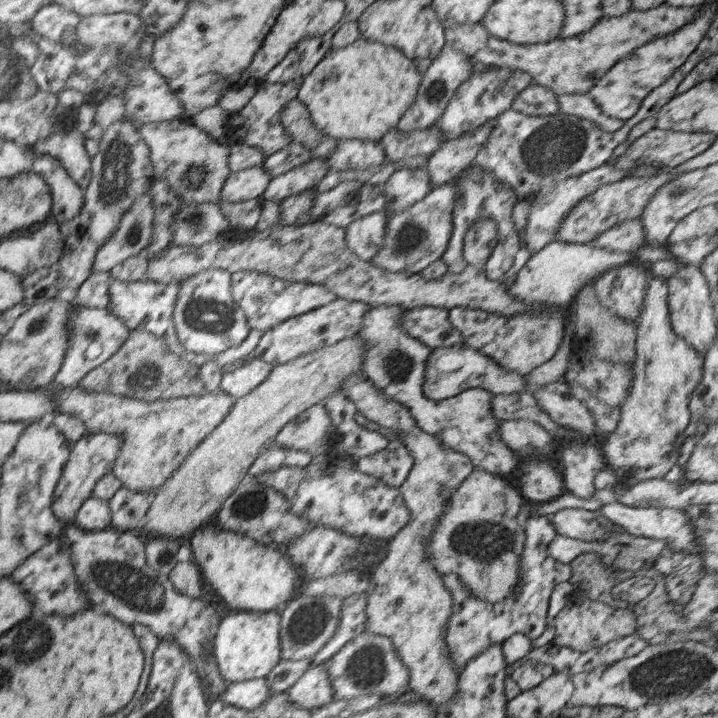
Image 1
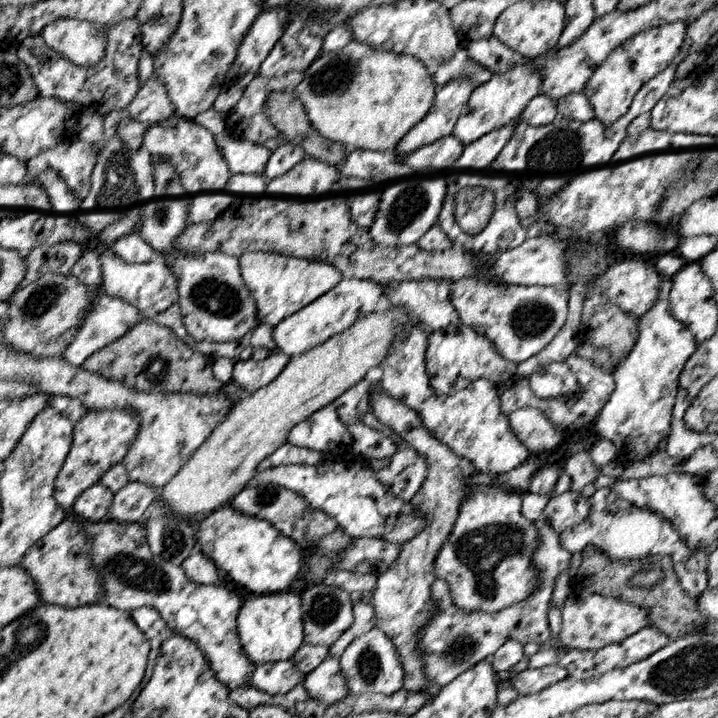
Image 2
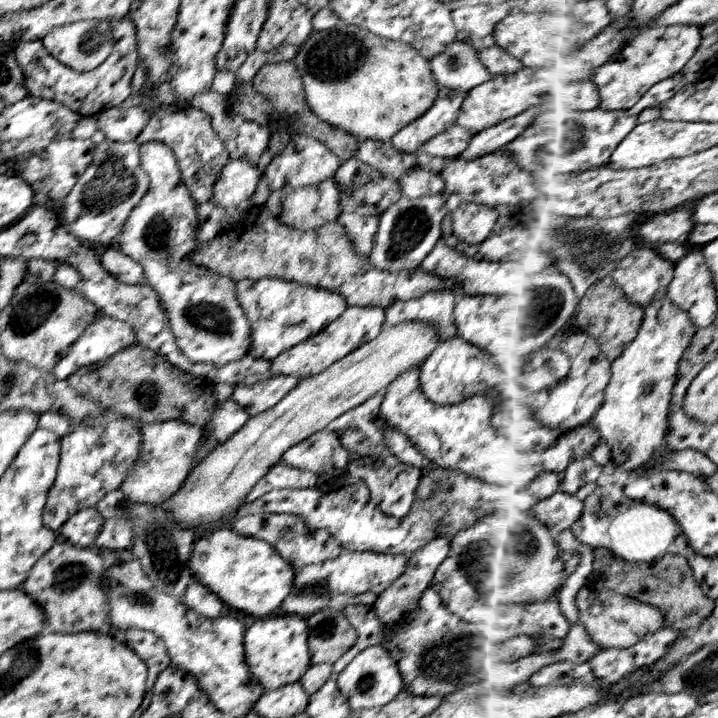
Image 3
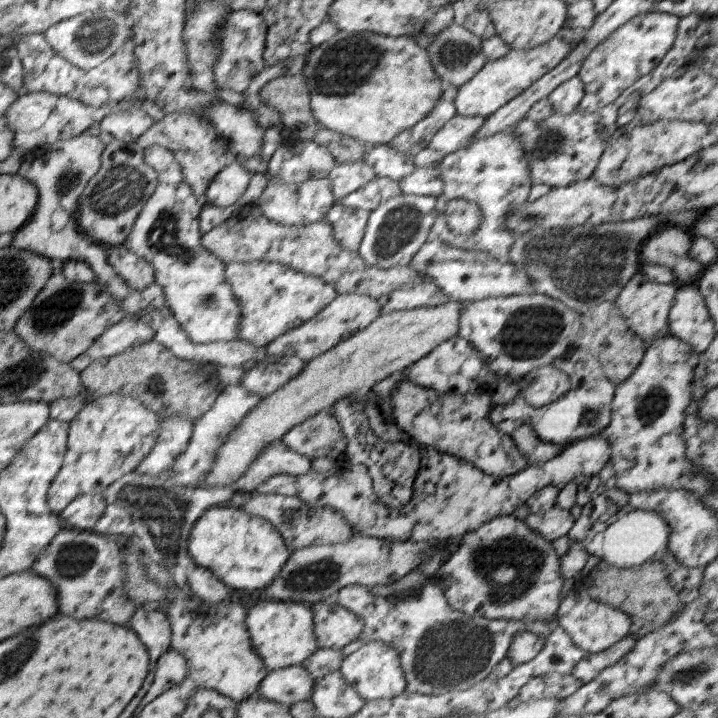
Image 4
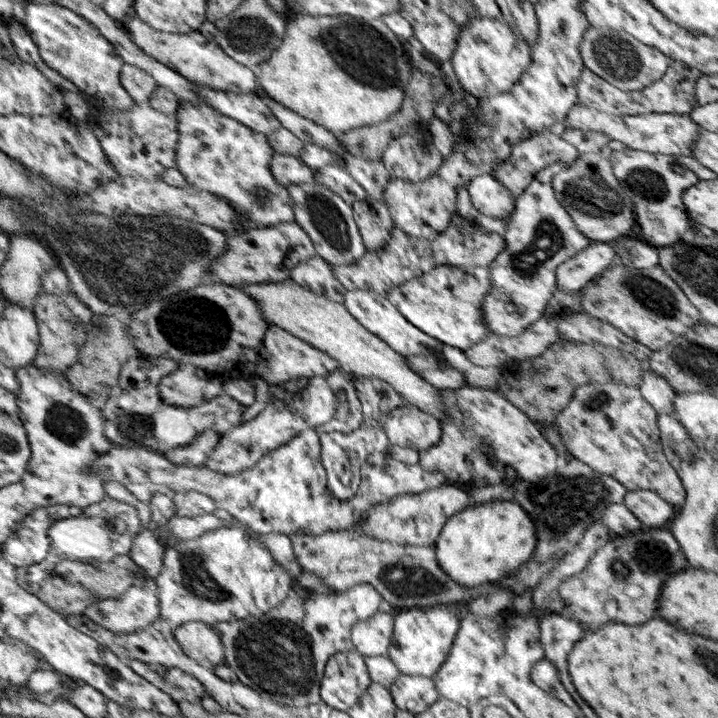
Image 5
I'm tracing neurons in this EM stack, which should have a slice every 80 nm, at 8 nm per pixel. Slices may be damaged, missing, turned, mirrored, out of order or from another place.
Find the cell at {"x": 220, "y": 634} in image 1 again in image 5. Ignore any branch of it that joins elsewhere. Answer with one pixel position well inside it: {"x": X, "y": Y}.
{"x": 420, "y": 643}

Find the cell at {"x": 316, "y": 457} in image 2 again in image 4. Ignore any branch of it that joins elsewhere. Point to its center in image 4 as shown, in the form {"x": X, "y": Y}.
{"x": 277, "y": 459}

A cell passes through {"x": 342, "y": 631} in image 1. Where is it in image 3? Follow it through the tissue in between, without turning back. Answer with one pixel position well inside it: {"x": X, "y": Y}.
{"x": 436, "y": 654}

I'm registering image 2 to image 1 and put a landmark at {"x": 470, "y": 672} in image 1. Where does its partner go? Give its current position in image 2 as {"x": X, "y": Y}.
{"x": 460, "y": 679}

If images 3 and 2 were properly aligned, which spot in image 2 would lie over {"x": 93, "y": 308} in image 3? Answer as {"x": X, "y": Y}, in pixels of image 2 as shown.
{"x": 107, "y": 294}

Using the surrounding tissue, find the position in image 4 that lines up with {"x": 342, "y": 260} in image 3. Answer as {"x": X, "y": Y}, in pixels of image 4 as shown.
{"x": 334, "y": 249}

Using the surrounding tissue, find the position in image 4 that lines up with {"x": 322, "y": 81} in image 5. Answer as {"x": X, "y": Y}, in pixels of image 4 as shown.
{"x": 390, "y": 97}

